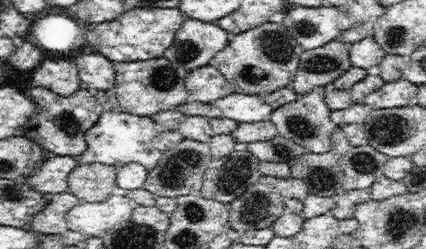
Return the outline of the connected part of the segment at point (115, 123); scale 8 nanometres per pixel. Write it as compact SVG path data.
M120 109L103 112L99 120L85 133L87 148L81 154L82 162L87 164L100 162L114 166L118 170L129 162L138 162L151 172L156 168L163 153L153 146L153 138L158 132L157 124L149 116L128 114Z

